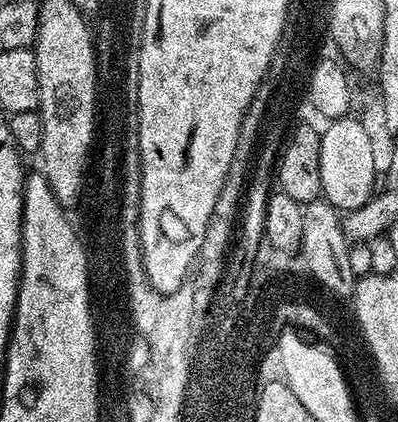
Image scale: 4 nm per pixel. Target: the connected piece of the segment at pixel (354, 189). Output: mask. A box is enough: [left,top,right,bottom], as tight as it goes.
[320,117,378,212]

